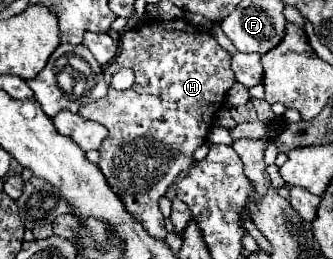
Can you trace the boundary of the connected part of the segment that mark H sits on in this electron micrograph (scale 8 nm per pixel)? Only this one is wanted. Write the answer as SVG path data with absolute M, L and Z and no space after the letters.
M156 21L142 29L132 29L122 35L122 51L116 55L112 63L104 67L104 81L110 83L112 75L122 69L130 67L136 75L134 85L126 91L108 89L108 95L96 103L84 105L78 115L96 123L102 123L108 129L108 137L102 141L98 167L106 177L110 189L120 197L126 211L144 225L146 233L156 239L166 237L164 217L158 209L160 197L166 189L178 179L182 171L186 171L194 163L194 151L206 143L206 135L214 125L214 115L224 105L226 91L234 85L234 73L230 69L230 55L216 43L216 39L208 31L182 31L176 29L174 23Z

